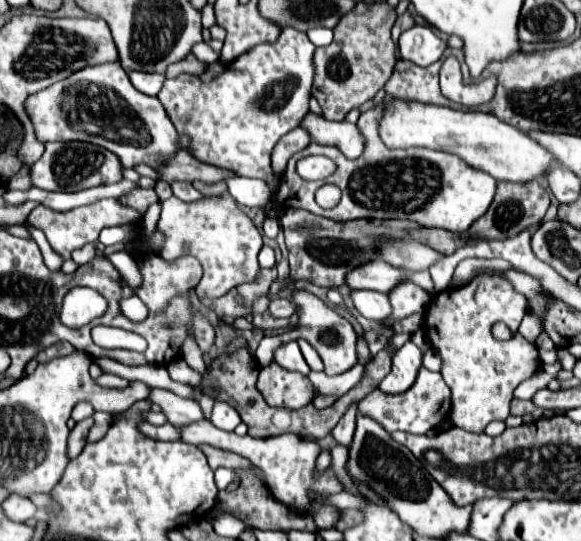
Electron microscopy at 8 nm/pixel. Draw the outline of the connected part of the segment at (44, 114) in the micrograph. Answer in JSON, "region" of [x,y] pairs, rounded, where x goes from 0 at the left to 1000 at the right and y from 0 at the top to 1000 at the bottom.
{"region":[[[207,115],[145,122],[114,148],[55,174],[48,181],[48,211],[55,211],[62,248],[72,262],[158,262],[200,285],[213,311],[241,299],[269,311],[272,292],[286,292],[306,277],[306,244],[282,196],[272,181],[238,170]]]}

